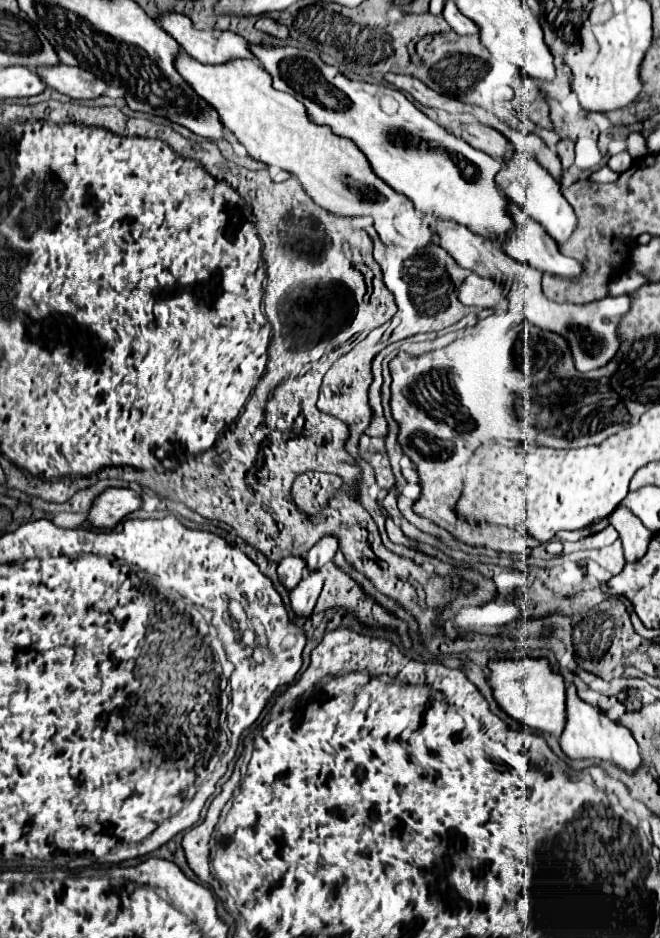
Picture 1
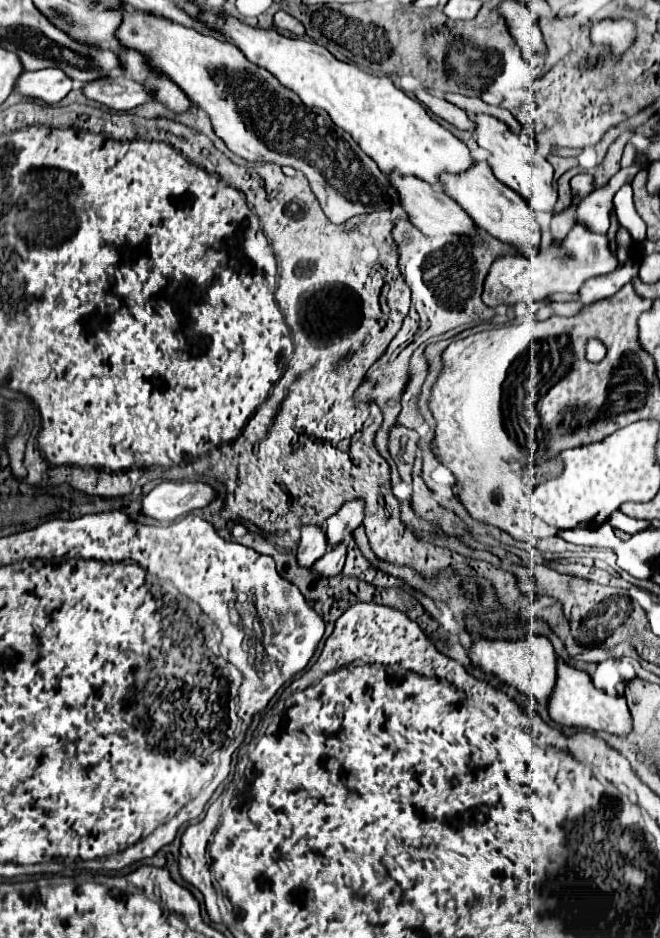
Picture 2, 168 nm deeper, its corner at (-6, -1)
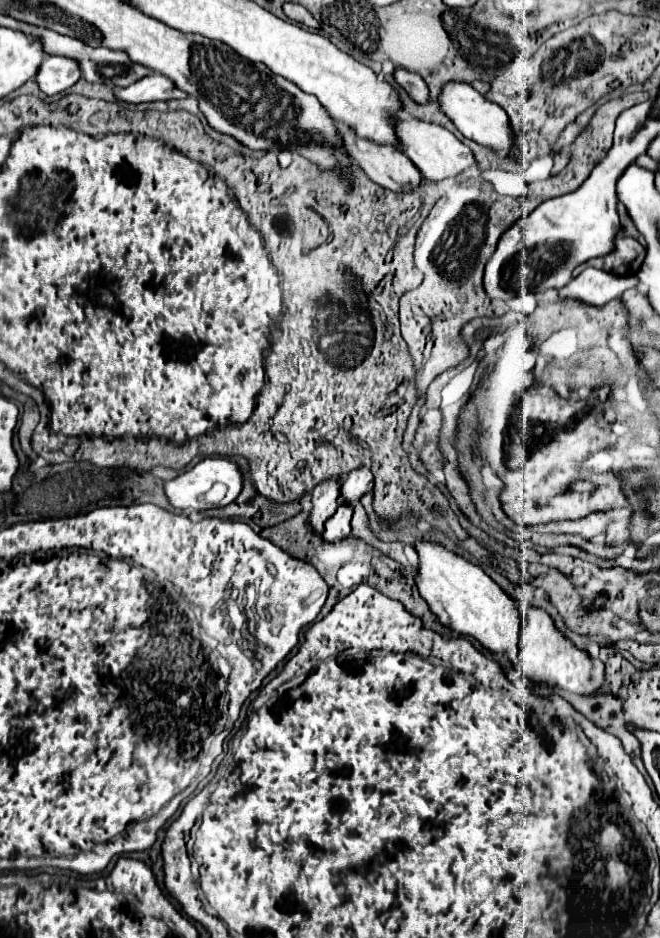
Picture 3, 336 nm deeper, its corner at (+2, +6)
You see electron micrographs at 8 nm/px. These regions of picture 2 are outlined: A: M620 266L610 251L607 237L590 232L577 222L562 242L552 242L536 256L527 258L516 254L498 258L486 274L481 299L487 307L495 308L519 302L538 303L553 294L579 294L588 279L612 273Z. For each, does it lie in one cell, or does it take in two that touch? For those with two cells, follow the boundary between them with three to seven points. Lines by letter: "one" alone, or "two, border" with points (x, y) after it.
A: one

